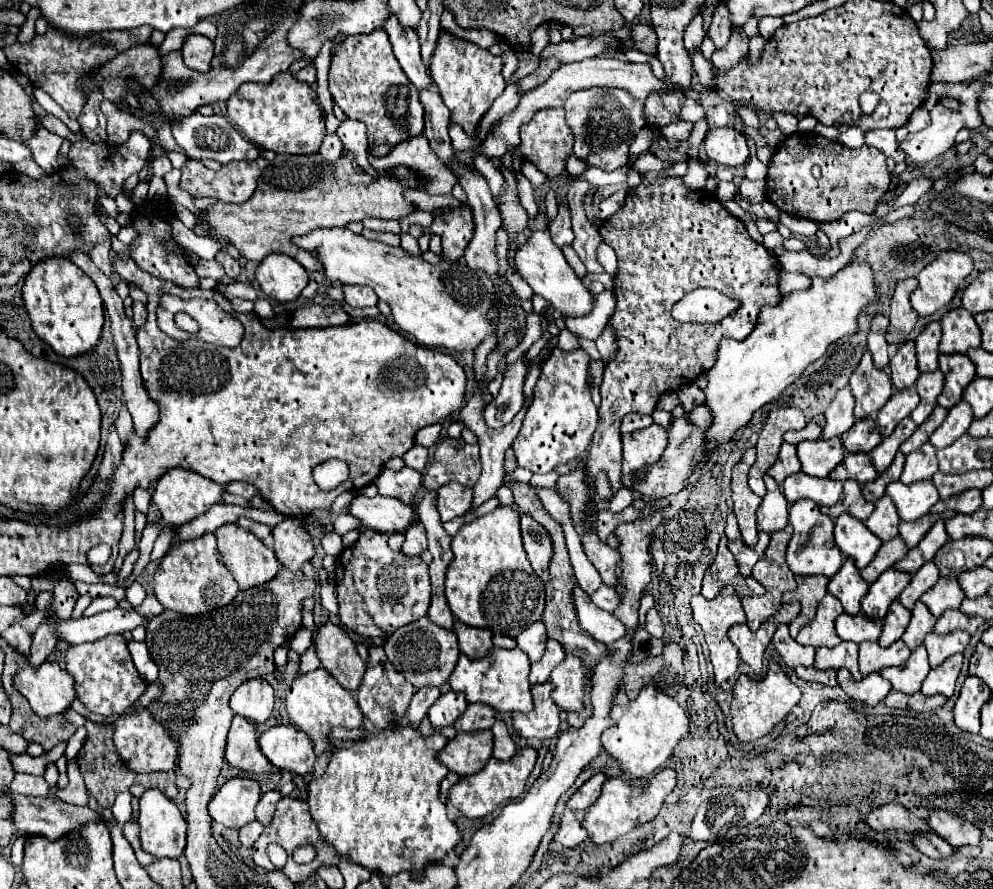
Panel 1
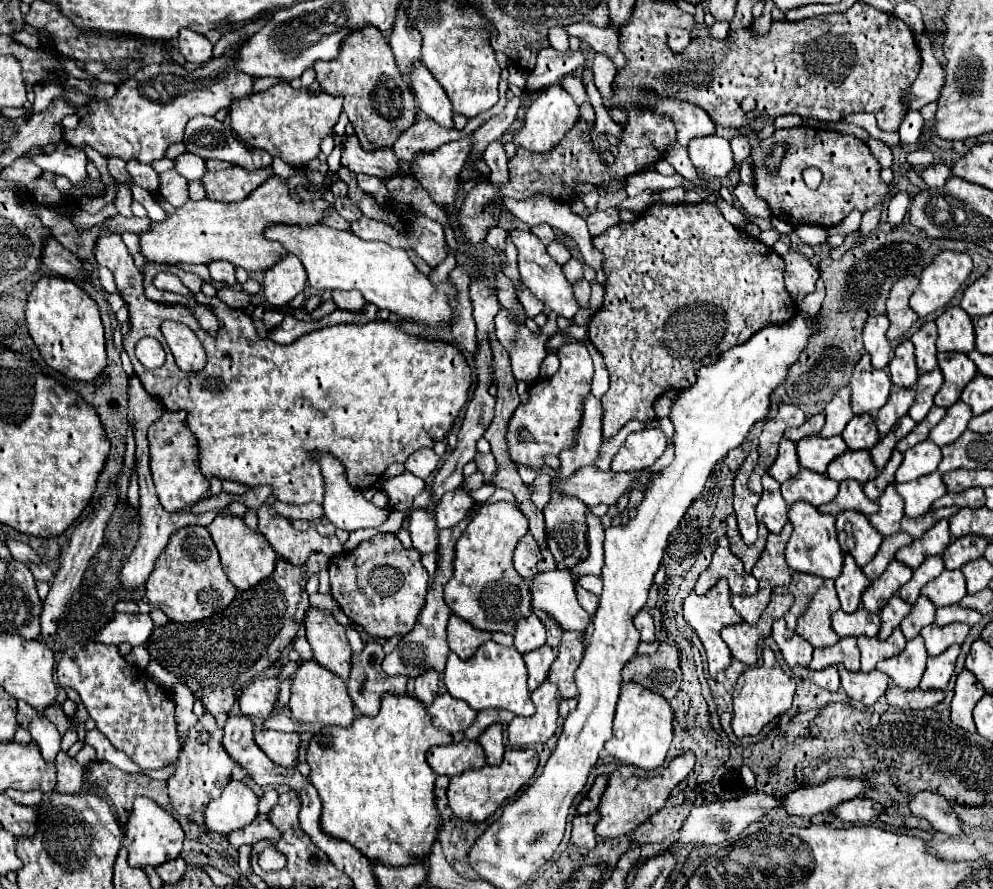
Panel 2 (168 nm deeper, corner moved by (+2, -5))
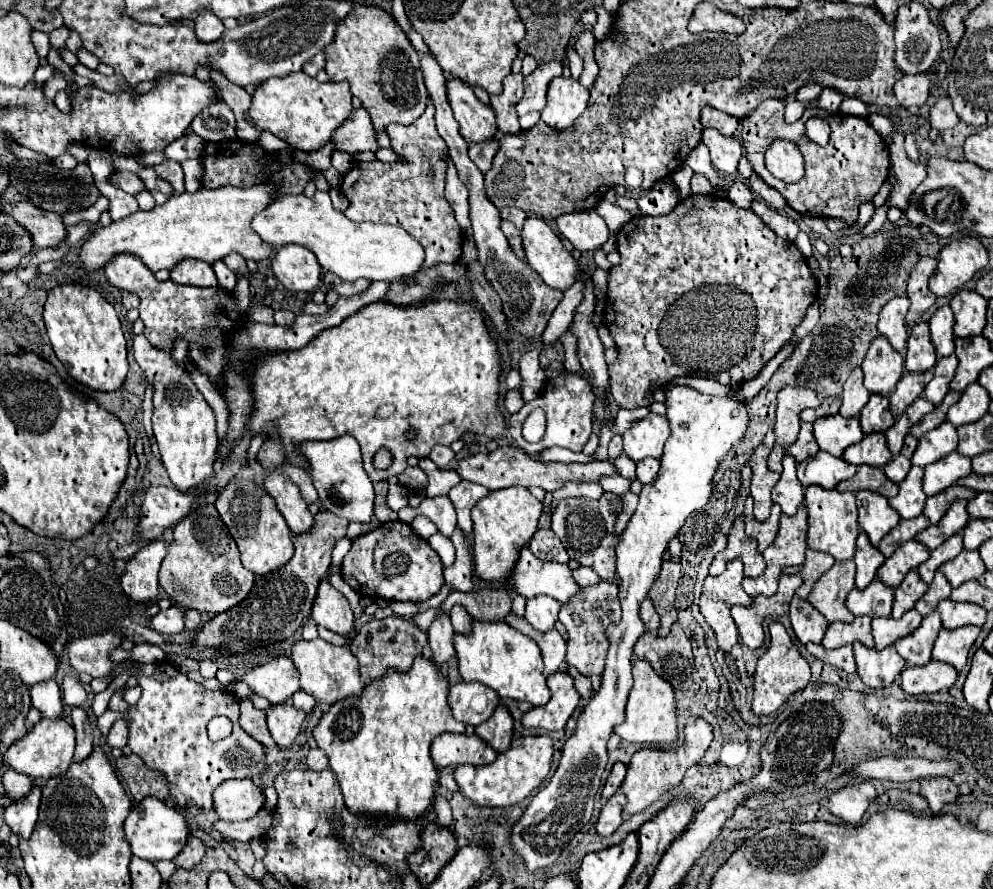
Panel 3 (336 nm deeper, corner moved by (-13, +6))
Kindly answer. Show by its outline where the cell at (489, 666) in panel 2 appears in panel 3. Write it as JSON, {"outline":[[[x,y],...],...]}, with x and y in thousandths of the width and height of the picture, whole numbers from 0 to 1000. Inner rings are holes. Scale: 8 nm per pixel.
{"outline":[[[477,700],[475,713],[457,715],[463,760],[469,767],[483,767],[495,774],[504,785],[530,787],[536,794],[546,794],[554,787],[554,776],[546,758],[546,738],[538,720],[518,709],[510,700]]]}

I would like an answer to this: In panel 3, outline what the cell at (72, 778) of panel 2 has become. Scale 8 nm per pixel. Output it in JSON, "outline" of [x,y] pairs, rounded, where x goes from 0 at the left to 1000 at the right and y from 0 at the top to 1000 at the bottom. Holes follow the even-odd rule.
{"outline":[[[73,796],[73,812],[77,819],[77,846],[75,846],[75,857],[85,857],[93,848],[93,817],[83,796]]]}

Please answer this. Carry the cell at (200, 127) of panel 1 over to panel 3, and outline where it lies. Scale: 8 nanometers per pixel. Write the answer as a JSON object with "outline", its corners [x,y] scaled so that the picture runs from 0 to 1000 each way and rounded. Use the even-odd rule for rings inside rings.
{"outline":[[[218,115],[205,121],[193,135],[193,146],[207,160],[209,157],[213,160],[238,157],[238,135],[228,115]]]}

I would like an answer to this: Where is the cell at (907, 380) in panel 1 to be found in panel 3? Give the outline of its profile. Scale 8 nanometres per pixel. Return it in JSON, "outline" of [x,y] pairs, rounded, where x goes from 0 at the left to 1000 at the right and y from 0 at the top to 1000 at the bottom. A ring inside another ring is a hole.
{"outline":[[[926,362],[916,371],[914,394],[912,394],[912,416],[914,418],[933,418],[943,409],[943,396],[937,385],[935,364]]]}

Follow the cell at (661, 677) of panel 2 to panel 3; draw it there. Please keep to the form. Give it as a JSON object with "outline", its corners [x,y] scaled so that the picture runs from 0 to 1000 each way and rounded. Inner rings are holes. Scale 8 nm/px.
{"outline":[[[685,702],[677,704],[671,718],[651,711],[638,727],[638,736],[645,742],[653,742],[663,760],[685,774],[699,756],[699,738],[695,729],[695,718],[689,713]]]}

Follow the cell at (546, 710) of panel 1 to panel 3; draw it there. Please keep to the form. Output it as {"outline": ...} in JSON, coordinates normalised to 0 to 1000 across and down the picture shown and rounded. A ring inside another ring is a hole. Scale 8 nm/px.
{"outline":[[[560,756],[552,763],[552,774],[556,785],[548,794],[538,794],[526,805],[528,819],[546,821],[566,821],[572,808],[584,792],[584,781],[578,774],[578,765],[572,756]]]}

